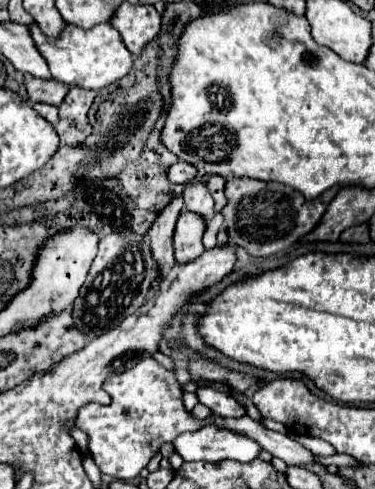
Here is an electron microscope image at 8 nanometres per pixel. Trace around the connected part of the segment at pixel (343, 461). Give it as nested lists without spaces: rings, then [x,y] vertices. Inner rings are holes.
[[[334,453],[334,455],[330,455],[330,457],[316,455],[316,461],[322,463],[324,467],[328,467],[328,465],[338,465],[338,467],[342,467],[342,465],[358,465],[358,463],[352,461],[350,457],[346,457],[346,455],[338,455],[338,453]]]

